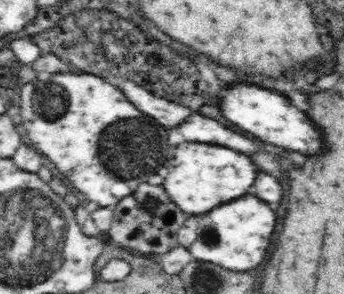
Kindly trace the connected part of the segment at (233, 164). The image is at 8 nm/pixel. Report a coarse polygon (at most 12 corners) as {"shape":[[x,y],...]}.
{"shape":[[200,142],[166,160],[165,191],[189,216],[244,196],[246,154]]}

